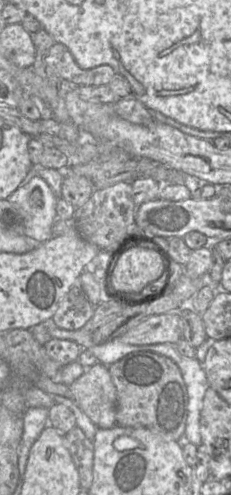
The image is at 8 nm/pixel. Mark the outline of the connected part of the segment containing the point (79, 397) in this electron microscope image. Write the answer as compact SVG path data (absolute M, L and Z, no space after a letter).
M97 362L69 385L73 401L97 427L116 425L117 394L108 366Z

